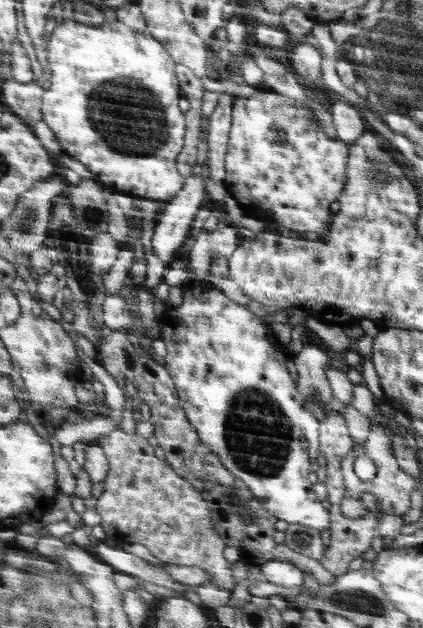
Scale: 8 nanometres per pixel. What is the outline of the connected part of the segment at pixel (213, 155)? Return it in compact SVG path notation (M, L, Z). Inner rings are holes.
M218 93L218 104L209 117L207 165L210 169L211 181L222 184L225 179L224 156L228 144L228 135L232 124L232 107L234 95L229 93Z

